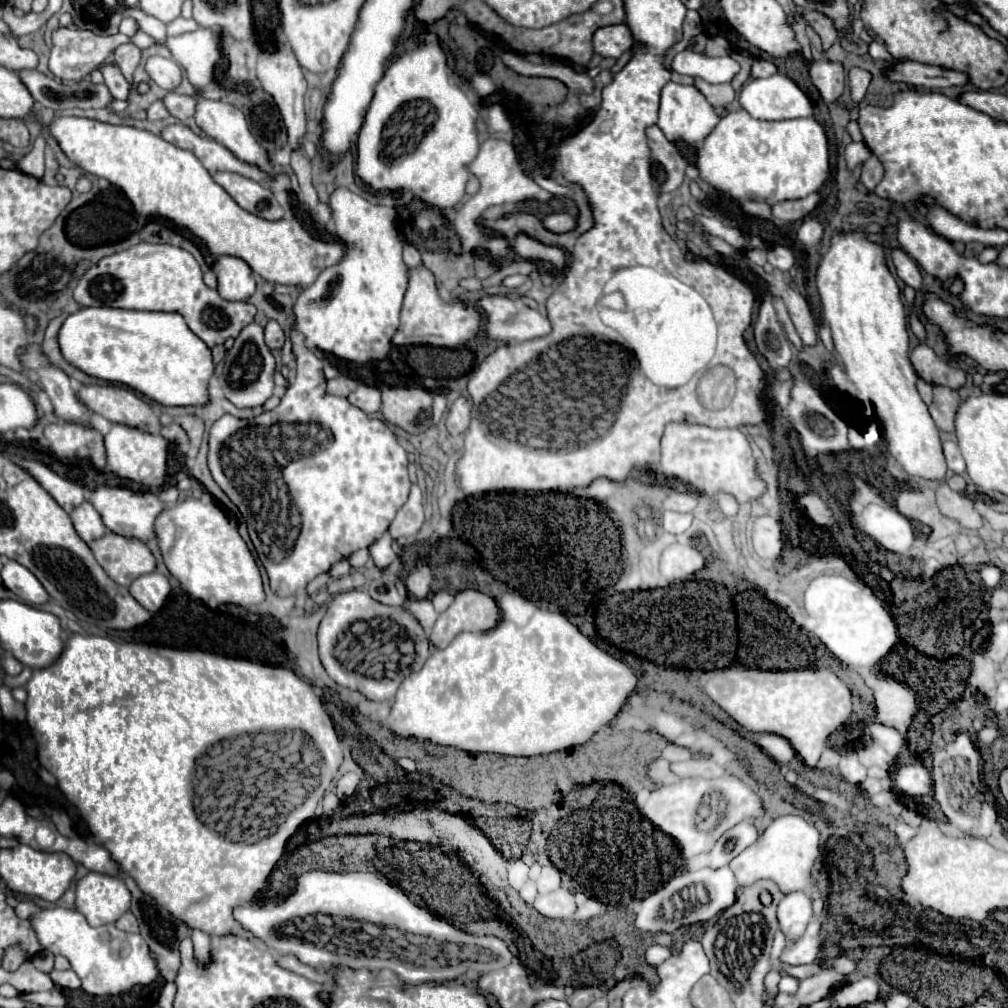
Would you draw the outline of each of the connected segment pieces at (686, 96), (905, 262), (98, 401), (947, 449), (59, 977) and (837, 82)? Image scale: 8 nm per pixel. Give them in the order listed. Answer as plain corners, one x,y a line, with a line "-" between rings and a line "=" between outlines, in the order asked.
669,81
661,91
661,109
659,109
659,129
665,133
669,141
685,141
697,143
703,141
713,127
719,123
719,115
713,105
705,99
705,95
695,85
679,85
=
895,249
893,251
893,265
895,265
895,271
897,271
897,277
899,279
903,279
915,291
921,291
921,287
923,287
921,273
917,269
917,263
907,253
=
83,385
79,397
91,411
103,415
111,423
137,427
139,431
153,435
161,431
161,419
151,405
125,387
=
945,441
943,443
943,453
945,453
945,459
947,459
947,465
953,473
963,473
965,471
965,461
961,457
961,451
959,451
959,445
955,441
=
53,969
53,971
49,971
47,973
59,987
63,987
63,989
79,989
81,987
81,981
77,979
77,975
73,973
73,971
57,971
57,969
=
813,61
811,63
811,81
819,89
825,103
835,103
843,97
845,91
845,71
839,63
831,61

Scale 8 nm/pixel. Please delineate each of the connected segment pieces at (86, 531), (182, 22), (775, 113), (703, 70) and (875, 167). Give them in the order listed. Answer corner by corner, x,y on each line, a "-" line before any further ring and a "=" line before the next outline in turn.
89,501
81,503
81,507
71,513
71,519
75,531
85,543
93,543
93,539
101,539
101,535
107,533
105,523
101,523
101,515
97,515
97,509
=
177,17
175,21
171,21
167,25
169,35
183,35
187,31
197,31
197,29
199,29
199,25
193,19
183,19
183,17
=
785,73
745,83
739,103
755,119
795,119
813,117
813,105
807,95
=
689,49
675,55
671,69
691,77
703,77
707,83
729,83
739,73
739,63
729,57
707,57
=
871,155
865,163
863,163
863,169
861,169
861,183
869,189
869,191
873,191
879,183
881,183
881,179
883,179
883,165
879,163
879,159
875,157
875,155

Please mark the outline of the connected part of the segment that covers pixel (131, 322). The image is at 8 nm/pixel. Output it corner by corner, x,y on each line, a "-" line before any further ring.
83,307
71,313
57,335
59,349
71,365
83,373
127,385
145,397
161,405
205,405
207,403
207,381
213,375
213,361
209,347
187,327
179,313
155,313
155,311
127,311
113,307

